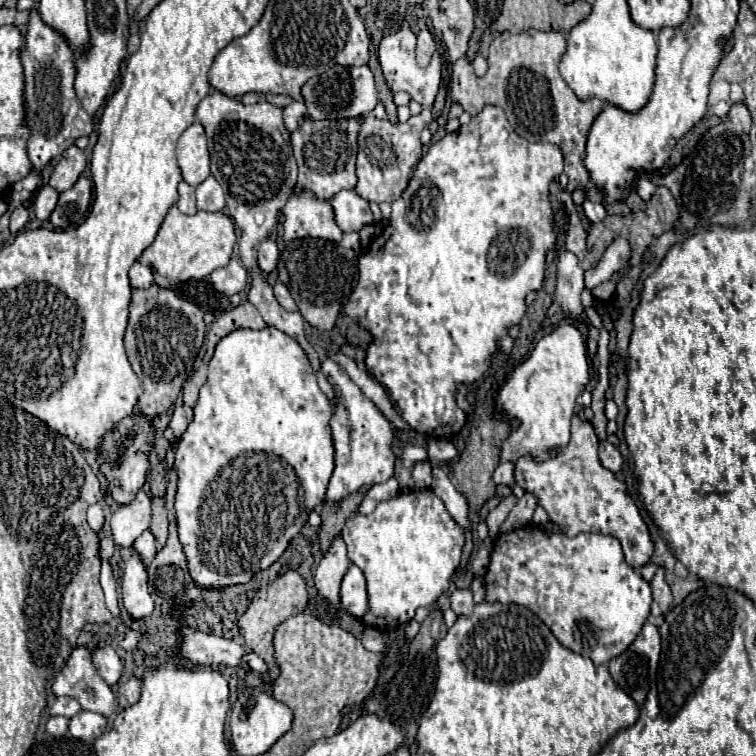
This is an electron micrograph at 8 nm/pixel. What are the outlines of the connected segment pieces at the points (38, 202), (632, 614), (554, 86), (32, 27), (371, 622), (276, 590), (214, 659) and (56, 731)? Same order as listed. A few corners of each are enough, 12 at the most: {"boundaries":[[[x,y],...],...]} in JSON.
{"boundaries":[[[42,186],[32,202],[36,218],[48,220],[58,192]],[[500,534],[488,602],[530,608],[564,648],[610,662],[650,584],[620,542]],[[524,30],[490,44],[484,78],[450,84],[474,116],[564,154],[558,184],[586,188],[586,136],[604,100],[558,72],[564,34]],[[32,8],[22,66],[40,170],[90,136],[72,48]],[[432,490],[352,514],[342,538],[368,580],[366,626],[432,606],[464,530]],[[294,570],[262,586],[240,618],[246,646],[268,664],[278,624],[300,614],[308,590]],[[184,628],[180,654],[194,664],[242,666],[246,646]],[[48,718],[46,732],[60,738],[68,730],[68,718]]]}

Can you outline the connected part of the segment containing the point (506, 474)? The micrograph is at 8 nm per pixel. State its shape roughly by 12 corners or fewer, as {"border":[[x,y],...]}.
{"border":[[502,462],[494,472],[496,484],[514,486],[514,464]]}

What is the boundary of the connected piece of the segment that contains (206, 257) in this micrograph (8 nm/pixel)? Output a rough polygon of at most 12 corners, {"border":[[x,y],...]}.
{"border":[[172,206],[138,262],[154,284],[202,280],[228,264],[226,214]]}

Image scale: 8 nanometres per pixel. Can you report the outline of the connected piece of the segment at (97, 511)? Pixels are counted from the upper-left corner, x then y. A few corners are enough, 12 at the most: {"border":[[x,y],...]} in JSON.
{"border":[[100,504],[88,508],[88,524],[102,534],[104,512]]}

